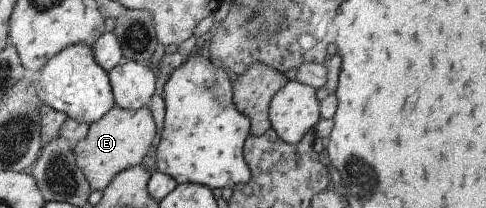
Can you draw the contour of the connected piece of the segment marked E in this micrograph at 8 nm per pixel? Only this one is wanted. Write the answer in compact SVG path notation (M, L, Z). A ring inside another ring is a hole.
M114 104L103 116L88 125L85 136L73 144L72 153L91 191L102 191L116 174L141 164L155 136L155 123L147 106L125 110Z

